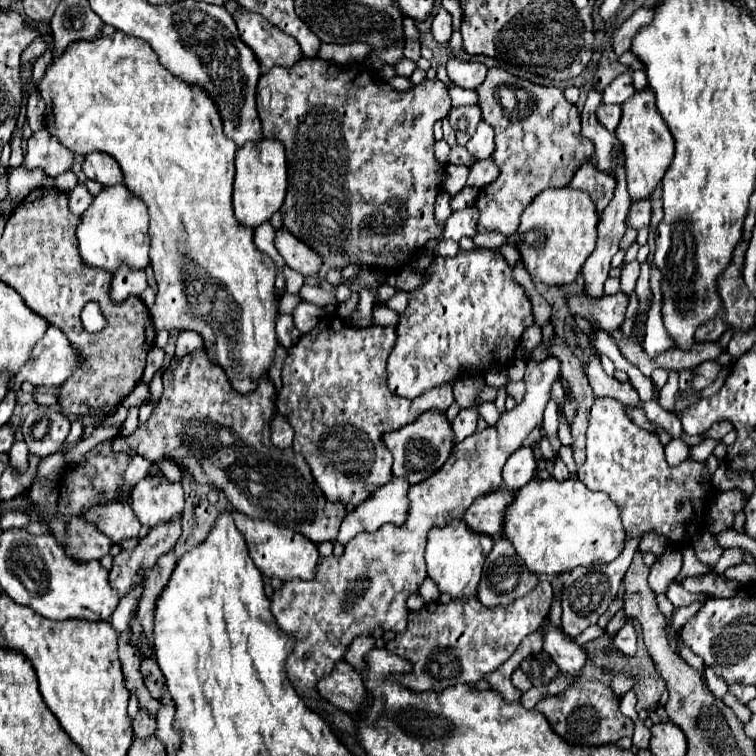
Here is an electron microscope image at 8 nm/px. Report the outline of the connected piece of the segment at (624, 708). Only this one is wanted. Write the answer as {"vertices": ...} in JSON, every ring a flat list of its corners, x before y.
{"vertices":[[628,691,620,700,619,709,622,714,626,716,627,711,628,715,630,714,630,710,635,710,637,703,637,696,633,691]]}

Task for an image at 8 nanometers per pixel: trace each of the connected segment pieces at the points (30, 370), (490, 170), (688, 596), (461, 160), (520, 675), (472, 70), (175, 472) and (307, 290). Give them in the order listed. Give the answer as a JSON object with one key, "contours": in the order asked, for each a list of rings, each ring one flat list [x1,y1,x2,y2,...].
{"contours":[[[48,327,44,337,34,345,28,363,16,375,14,383,22,385,24,381,34,387,60,387,78,367,78,353,70,347,70,341,58,327]],[[492,159,476,161,474,167,470,169,468,185,470,185,470,187,476,187,476,189,484,189,484,187,488,187,498,175,500,175,500,169,498,169,498,165,496,165]],[[676,581,670,583,666,597,670,599,670,603,672,603,674,607,686,607,686,605,690,605,690,603,694,603,694,601,704,601,704,599,706,599,706,595,692,595,692,593,688,593,688,591,682,589]],[[452,145,448,163,452,163,452,165,468,165,470,159,472,159,472,155,462,145]],[[520,667,512,673,512,683,514,683,514,687,516,687,516,689,520,689,520,691,528,691,528,689,532,687,530,679,526,677,526,673,524,673]],[[450,55,450,59,446,61,446,71,452,83,460,85,462,89,474,89,478,87,478,83,482,83,482,79,486,77,486,65,478,63,478,61,462,61,454,55]],[[172,459,158,461,158,467,160,467,160,471,162,471,170,481,180,481,180,477,182,477,182,469,180,469]],[[304,284,299,293,303,301,316,304,320,307,328,304,338,304,333,292,326,291,319,286,309,286]]]}

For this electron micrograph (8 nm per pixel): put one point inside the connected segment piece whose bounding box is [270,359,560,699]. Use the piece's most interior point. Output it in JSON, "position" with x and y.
{"position":[370,590]}

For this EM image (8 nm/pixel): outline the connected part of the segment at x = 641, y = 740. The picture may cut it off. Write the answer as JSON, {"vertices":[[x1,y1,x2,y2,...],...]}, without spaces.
{"vertices":[[636,721,636,731,632,735,634,739,634,745,640,747,640,749,648,749,648,743,650,743,650,729,646,729,646,725,642,721]]}

